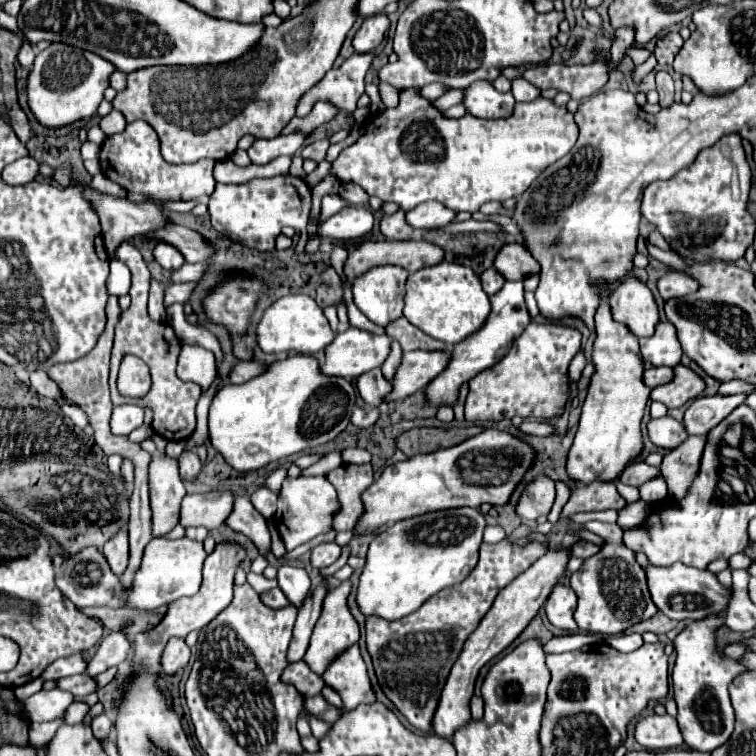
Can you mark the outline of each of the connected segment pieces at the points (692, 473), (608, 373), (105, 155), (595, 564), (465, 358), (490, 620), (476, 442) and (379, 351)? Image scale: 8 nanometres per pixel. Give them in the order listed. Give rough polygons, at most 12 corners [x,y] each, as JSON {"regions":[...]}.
{"regions":[[[688,437],[660,465],[668,493],[688,493],[706,437]],[[600,289],[594,375],[568,453],[574,483],[616,481],[642,449],[638,339]],[[144,121],[106,137],[100,167],[134,203],[206,199],[214,161],[166,163]],[[616,523],[572,573],[584,633],[616,635],[654,617],[644,569]],[[520,281],[490,297],[480,331],[452,349],[430,385],[434,405],[498,363],[530,323]],[[552,549],[498,593],[468,637],[434,713],[452,741],[470,723],[480,669],[528,627],[566,575]],[[486,429],[386,467],[366,535],[452,507],[506,505],[536,451]],[[350,325],[326,347],[324,375],[356,379],[386,361],[394,337]]]}

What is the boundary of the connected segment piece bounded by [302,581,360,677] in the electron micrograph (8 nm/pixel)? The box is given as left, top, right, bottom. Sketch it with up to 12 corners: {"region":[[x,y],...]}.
{"region":[[350,581],[326,595],[304,661],[320,677],[358,641]]}

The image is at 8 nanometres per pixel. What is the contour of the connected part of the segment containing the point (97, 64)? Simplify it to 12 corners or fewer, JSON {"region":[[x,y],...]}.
{"region":[[66,43],[36,55],[30,109],[46,127],[92,117],[112,63]]}

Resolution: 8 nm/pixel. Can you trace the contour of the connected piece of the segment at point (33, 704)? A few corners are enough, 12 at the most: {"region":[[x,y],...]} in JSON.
{"region":[[54,688],[26,699],[32,721],[64,715],[72,693]]}

